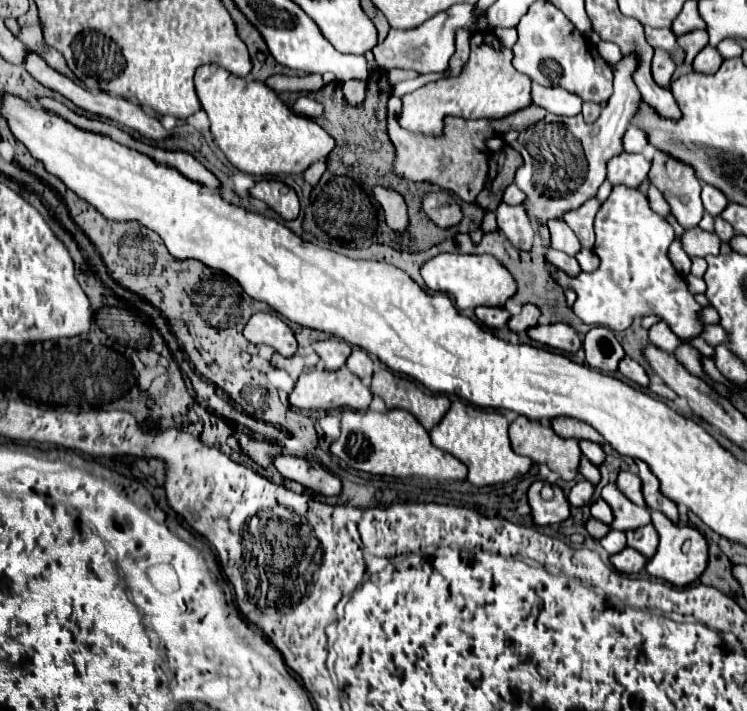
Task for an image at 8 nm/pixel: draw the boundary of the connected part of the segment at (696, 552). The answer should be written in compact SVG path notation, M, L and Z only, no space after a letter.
M652 511L652 525L656 527L656 531L660 535L660 545L658 545L656 555L646 563L644 569L648 571L648 575L664 579L664 581L668 581L672 585L678 585L678 587L690 585L694 579L698 579L702 575L702 571L708 565L708 545L706 545L706 539L694 527L674 525L660 511Z

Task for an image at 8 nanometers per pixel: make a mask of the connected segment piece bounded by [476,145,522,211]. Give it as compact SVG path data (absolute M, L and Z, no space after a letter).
M504 145L502 151L490 155L488 181L476 201L482 209L494 211L500 205L504 189L514 181L514 173L520 167L520 161L520 153L510 145Z

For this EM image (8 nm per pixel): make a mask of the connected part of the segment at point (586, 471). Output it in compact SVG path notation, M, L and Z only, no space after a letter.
M582 457L582 461L580 461L580 473L584 475L586 481L590 481L592 485L598 485L598 481L600 481L600 471L598 471L598 467L592 465L586 457Z

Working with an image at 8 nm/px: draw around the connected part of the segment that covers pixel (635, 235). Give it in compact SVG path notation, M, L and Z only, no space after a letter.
M616 185L612 187L612 193L610 197L604 201L604 205L600 207L598 215L596 215L596 221L594 221L594 229L596 229L596 255L600 257L600 267L592 273L580 273L576 277L570 277L566 275L564 271L560 269L554 269L554 265L546 263L550 275L554 277L554 281L562 287L562 289L572 289L576 293L576 303L574 303L574 313L588 325L604 325L612 331L624 331L626 327L630 327L634 317L636 315L658 315L662 321L666 321L672 331L682 339L682 345L676 349L676 359L690 371L690 373L696 373L698 377L702 377L704 381L708 381L710 385L716 387L716 391L724 397L728 397L728 389L720 383L714 383L706 377L706 373L702 371L702 365L700 365L700 353L690 347L686 341L690 341L692 337L700 335L704 325L698 321L698 311L702 309L696 301L694 301L694 295L688 291L686 287L686 281L684 277L674 269L674 265L670 263L668 259L668 247L670 243L674 241L674 229L672 225L660 217L658 213L654 213L648 205L648 199L646 195L640 191L640 189L632 189L632 187L626 187L626 185Z

